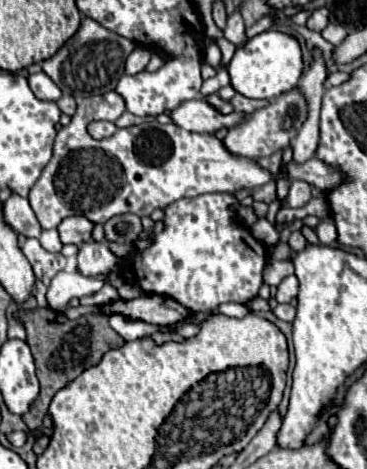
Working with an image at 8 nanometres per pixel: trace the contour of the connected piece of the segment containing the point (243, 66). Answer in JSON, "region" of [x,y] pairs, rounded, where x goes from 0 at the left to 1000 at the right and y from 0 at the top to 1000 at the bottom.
{"region":[[[730,62],[670,87],[659,100],[643,104],[621,156],[632,168],[632,186],[687,211],[747,211],[790,190],[801,190],[817,173],[828,134],[823,134],[823,104],[807,79]]]}

